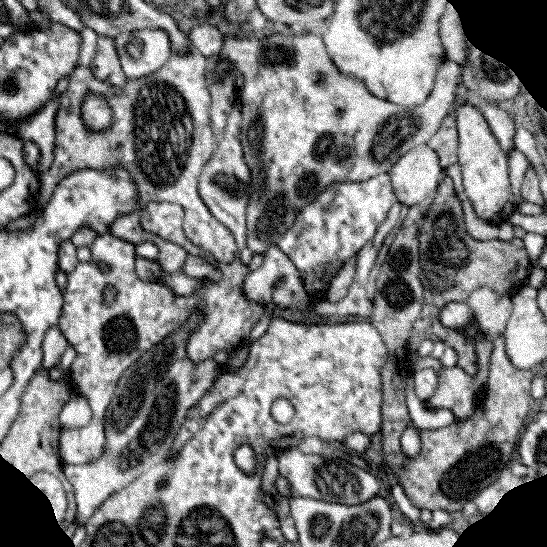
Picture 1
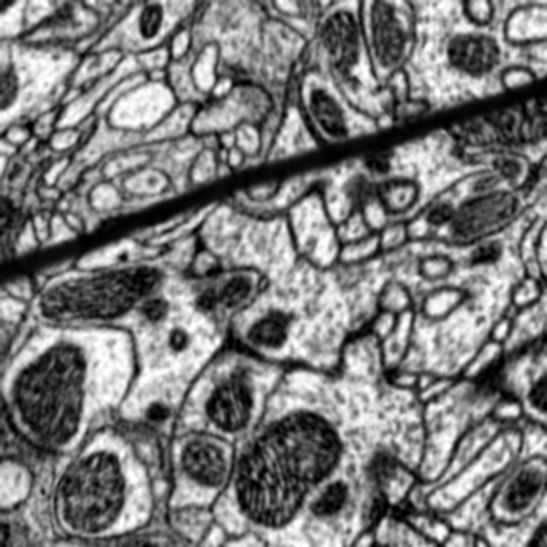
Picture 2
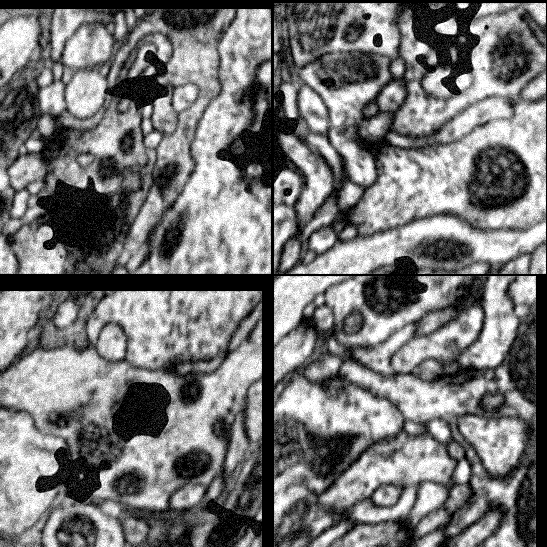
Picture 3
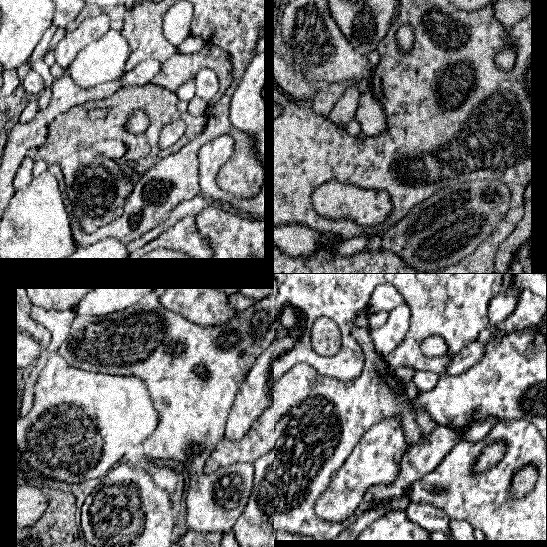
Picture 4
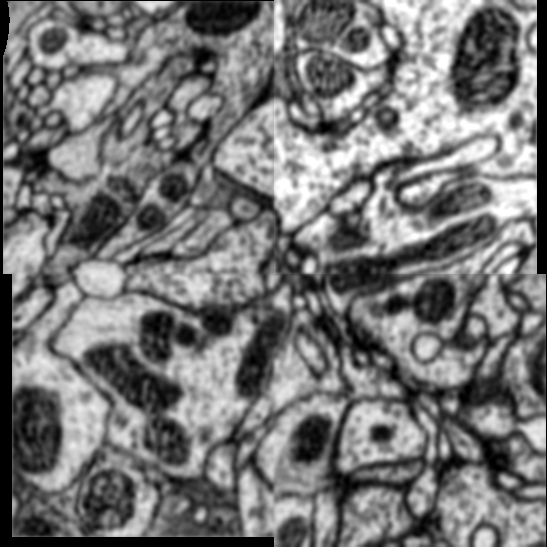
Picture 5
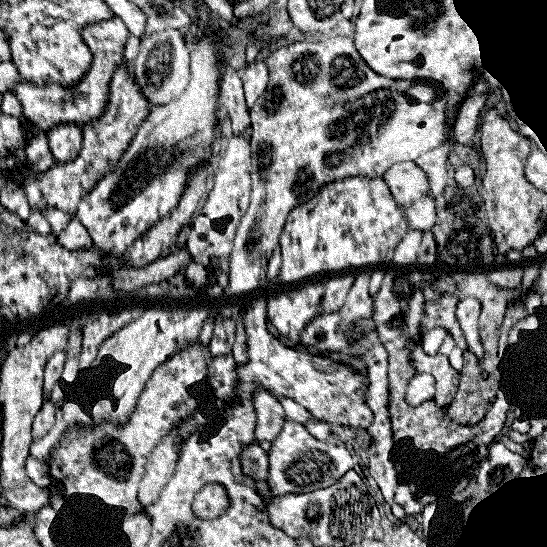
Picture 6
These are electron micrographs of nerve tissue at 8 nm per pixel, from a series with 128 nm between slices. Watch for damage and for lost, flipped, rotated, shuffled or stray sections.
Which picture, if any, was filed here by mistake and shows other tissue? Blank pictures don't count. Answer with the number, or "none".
none

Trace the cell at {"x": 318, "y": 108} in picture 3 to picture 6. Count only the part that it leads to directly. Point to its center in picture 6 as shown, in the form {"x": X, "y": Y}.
{"x": 318, "y": 429}

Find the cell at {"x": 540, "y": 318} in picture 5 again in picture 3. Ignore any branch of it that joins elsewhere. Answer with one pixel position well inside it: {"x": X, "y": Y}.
{"x": 500, "y": 326}

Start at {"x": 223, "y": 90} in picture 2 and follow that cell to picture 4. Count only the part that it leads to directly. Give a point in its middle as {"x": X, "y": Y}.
{"x": 193, "y": 45}

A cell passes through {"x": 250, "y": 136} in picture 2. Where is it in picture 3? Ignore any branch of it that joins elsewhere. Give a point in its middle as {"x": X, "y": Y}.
{"x": 184, "y": 97}

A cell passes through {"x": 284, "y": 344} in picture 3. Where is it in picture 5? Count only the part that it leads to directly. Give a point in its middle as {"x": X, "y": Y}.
{"x": 290, "y": 377}

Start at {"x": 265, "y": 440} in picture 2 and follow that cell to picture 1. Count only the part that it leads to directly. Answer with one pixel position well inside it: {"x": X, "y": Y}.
{"x": 142, "y": 139}

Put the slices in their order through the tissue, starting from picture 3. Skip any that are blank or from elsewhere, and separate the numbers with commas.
3, 6, 5, 1, 4, 2

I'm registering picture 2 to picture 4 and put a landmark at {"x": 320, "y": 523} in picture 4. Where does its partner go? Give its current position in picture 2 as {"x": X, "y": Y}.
{"x": 327, "y": 535}

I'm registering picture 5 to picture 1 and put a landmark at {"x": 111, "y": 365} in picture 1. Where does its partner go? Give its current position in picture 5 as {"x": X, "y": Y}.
{"x": 458, "y": 280}

